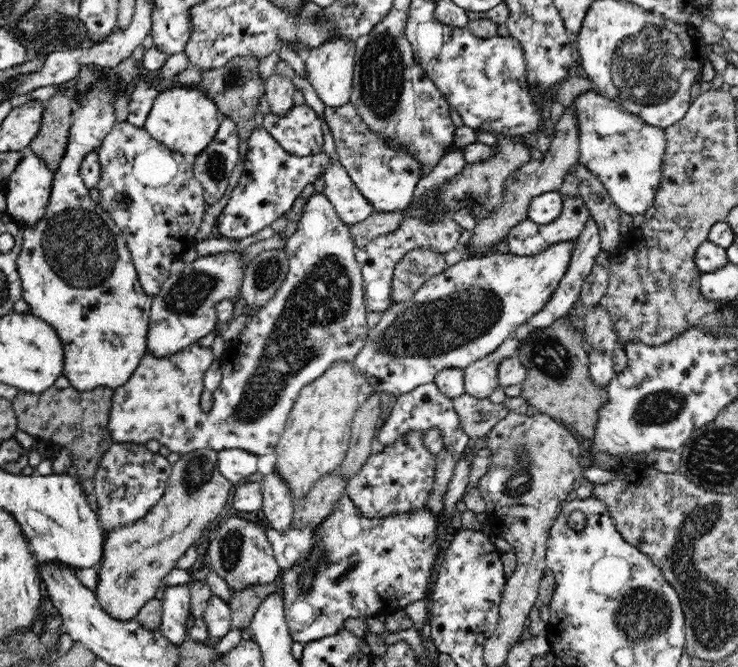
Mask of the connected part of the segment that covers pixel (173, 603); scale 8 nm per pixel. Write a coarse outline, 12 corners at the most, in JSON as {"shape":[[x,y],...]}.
{"shape":[[189,585],[165,587],[159,631],[182,647],[190,640]]}

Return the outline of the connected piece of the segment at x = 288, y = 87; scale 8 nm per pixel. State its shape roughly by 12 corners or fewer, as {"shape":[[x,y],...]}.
{"shape":[[274,71],[265,78],[265,97],[272,114],[294,106],[294,79]]}

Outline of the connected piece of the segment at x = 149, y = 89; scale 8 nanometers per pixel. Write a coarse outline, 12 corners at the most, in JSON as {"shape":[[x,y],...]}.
{"shape":[[140,79],[128,100],[127,122],[142,129],[159,92]]}

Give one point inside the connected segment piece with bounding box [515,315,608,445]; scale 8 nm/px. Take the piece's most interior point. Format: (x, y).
(559, 384)

